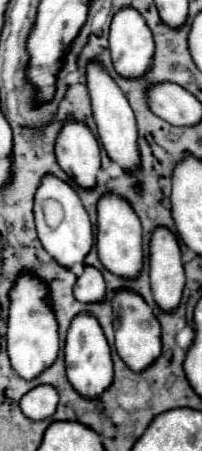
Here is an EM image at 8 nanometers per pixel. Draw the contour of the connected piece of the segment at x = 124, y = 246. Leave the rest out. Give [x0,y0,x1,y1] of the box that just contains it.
[96,194,144,280]

